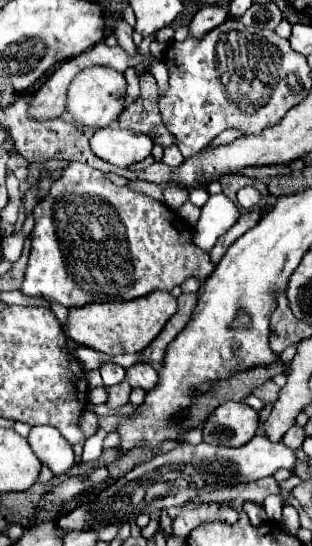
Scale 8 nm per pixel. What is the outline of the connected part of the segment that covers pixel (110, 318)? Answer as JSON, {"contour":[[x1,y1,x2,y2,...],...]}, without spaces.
{"contour":[[153,292,133,302,107,302,71,308,65,334,79,346,93,348,103,354,137,354,145,350,163,330,169,316,177,310,177,300,169,292]]}

